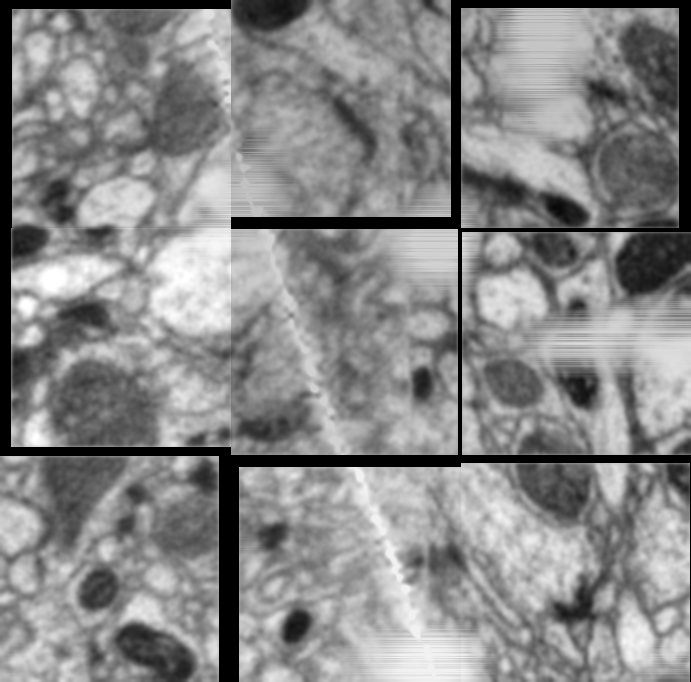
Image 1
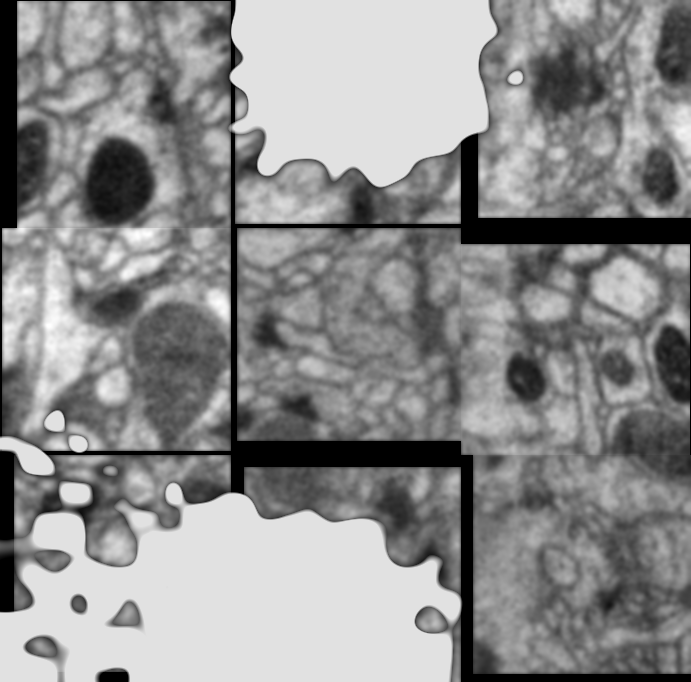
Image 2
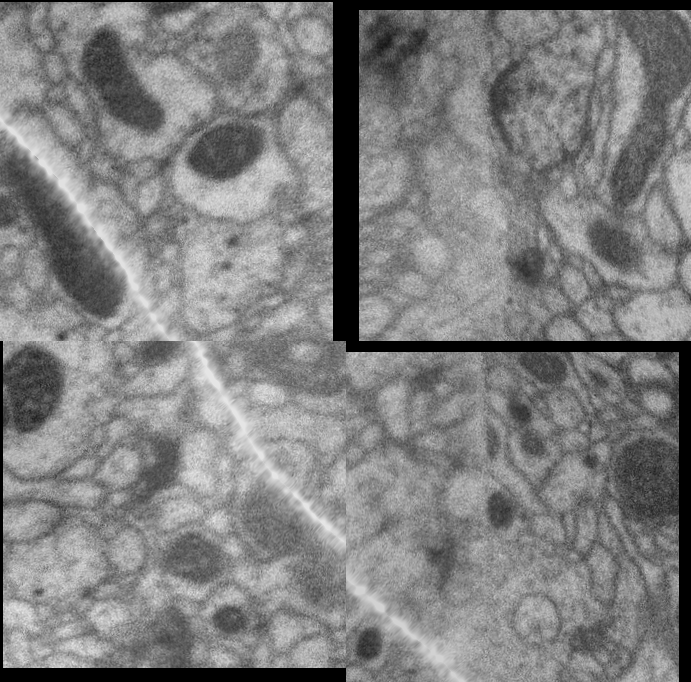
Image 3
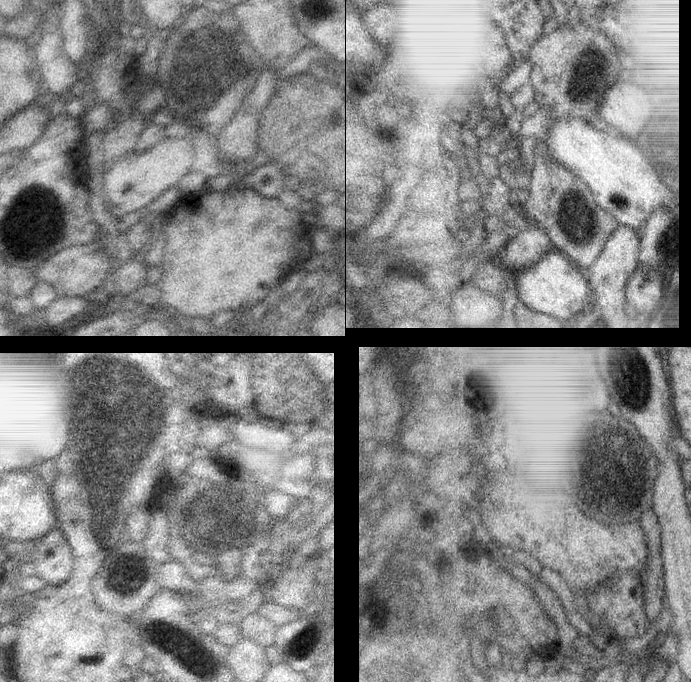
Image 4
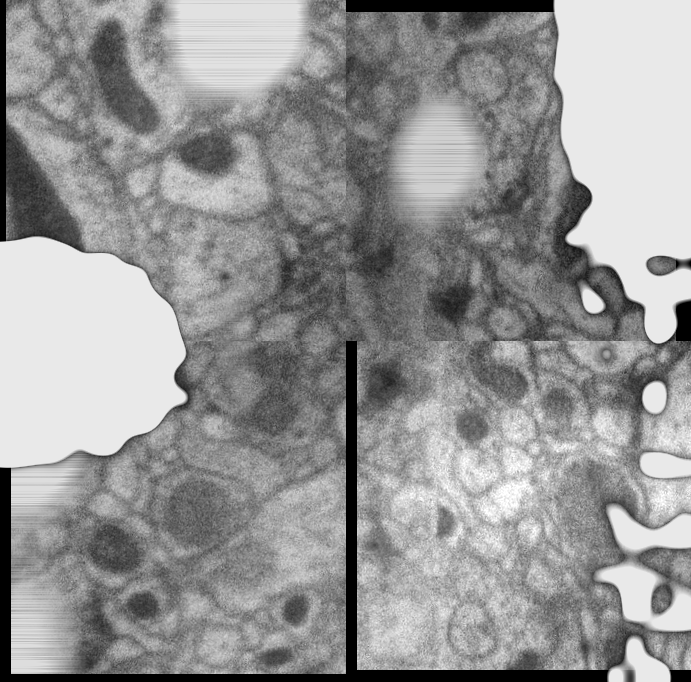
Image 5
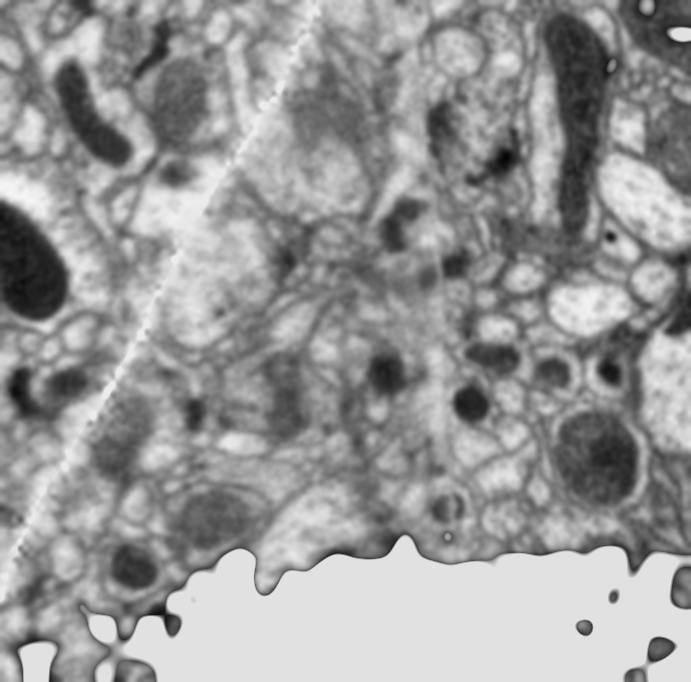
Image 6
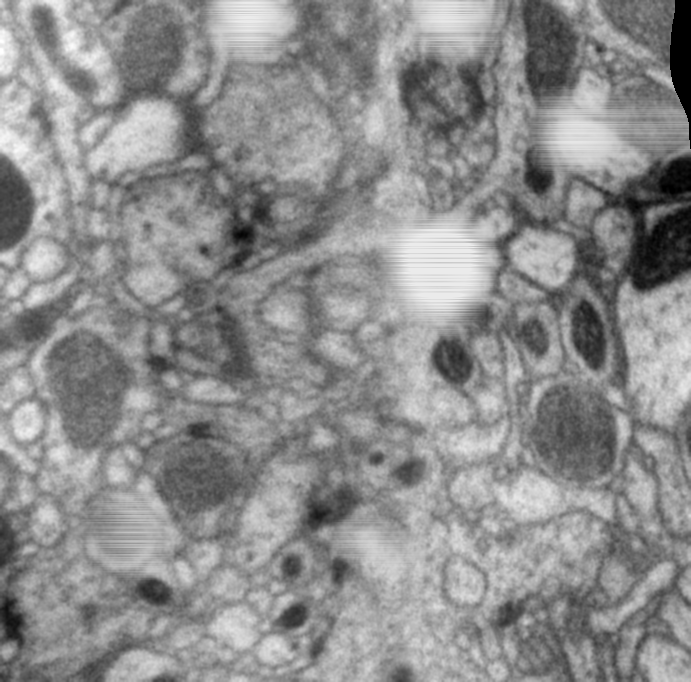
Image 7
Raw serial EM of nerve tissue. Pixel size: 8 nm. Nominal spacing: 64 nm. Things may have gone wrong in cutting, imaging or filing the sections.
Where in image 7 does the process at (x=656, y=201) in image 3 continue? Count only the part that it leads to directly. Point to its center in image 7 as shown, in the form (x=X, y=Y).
(x=584, y=202)

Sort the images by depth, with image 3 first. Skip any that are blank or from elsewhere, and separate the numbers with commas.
3, 5, 6, 7, 2, 4, 1

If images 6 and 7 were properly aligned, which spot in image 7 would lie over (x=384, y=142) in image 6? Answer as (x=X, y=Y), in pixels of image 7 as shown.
(x=357, y=96)

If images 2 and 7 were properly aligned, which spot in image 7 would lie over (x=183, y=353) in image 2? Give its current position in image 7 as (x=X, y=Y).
(x=90, y=378)

